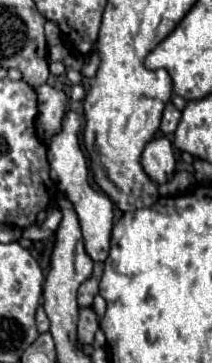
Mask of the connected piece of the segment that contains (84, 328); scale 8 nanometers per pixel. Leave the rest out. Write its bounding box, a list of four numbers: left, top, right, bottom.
[78,308,98,346]

